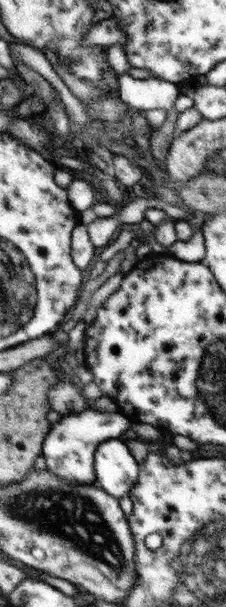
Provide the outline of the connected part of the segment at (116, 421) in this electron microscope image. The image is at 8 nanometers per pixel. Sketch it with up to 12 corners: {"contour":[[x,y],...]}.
{"contour":[[86,408],[51,424],[46,470],[94,484],[94,451],[127,429],[117,411]]}

